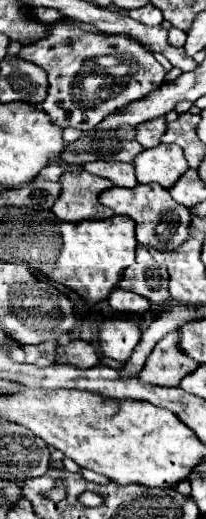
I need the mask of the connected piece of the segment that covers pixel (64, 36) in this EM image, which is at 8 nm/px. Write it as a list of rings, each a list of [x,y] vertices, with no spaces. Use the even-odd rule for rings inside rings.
[[[65,22],[53,24],[53,32],[45,40],[39,40],[37,44],[23,46],[21,52],[17,54],[17,58],[29,60],[29,62],[41,66],[47,72],[49,96],[47,96],[47,100],[43,104],[43,110],[51,118],[51,122],[55,126],[59,126],[59,128],[77,128],[81,132],[89,132],[89,130],[97,128],[97,124],[101,124],[107,116],[111,116],[111,114],[123,110],[125,106],[149,96],[153,90],[157,90],[163,84],[163,78],[165,78],[165,70],[153,58],[153,52],[149,52],[139,42],[133,42],[133,40],[121,36],[121,34],[115,34],[115,36],[103,36],[101,32],[87,34],[81,28],[69,26]],[[107,54],[117,56],[119,62],[125,64],[125,74],[123,76],[111,76],[111,72],[115,72],[115,70],[103,68],[103,66],[99,66],[99,62],[95,62],[95,58],[107,56]]]

